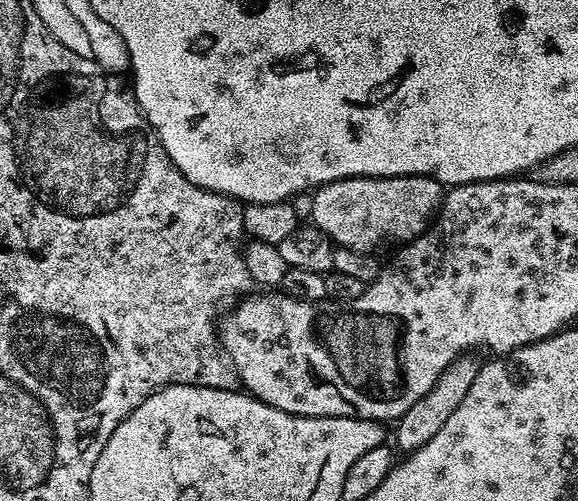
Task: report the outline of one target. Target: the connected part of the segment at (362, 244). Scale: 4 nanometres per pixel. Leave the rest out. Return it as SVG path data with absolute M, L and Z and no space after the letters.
M355 176L335 180L315 189L311 223L321 228L333 245L372 254L379 244L417 240L439 212L445 195L445 185L432 176Z

